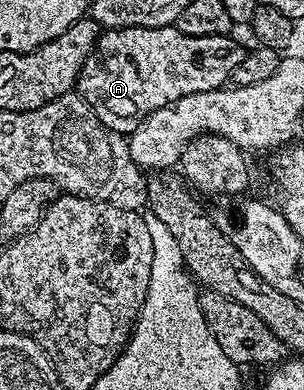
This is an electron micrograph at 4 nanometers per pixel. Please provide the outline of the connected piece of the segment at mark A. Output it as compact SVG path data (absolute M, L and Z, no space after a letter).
M174 26L145 28L121 28L120 30L104 29L99 35L99 42L94 52L85 60L79 73L78 93L89 104L89 108L105 124L105 128L116 130L121 135L129 136L157 108L181 100L181 96L193 96L193 92L209 92L228 85L233 68L241 64L245 53L244 47L234 42L234 37L221 36L185 36Z

